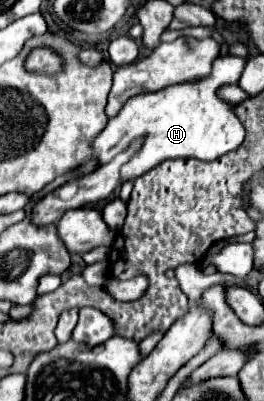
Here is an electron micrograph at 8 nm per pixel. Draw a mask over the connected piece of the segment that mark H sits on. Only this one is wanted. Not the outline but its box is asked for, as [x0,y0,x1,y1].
[92,56,246,180]

